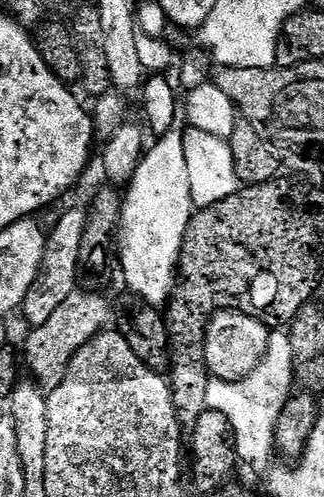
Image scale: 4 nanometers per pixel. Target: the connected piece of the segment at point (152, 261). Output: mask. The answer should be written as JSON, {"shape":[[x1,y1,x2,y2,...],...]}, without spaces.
{"shape":[[177,124,173,128,169,128,169,132,158,135,154,139,155,143,150,143,149,149,139,159,139,166,135,170,135,175,131,177,129,185,126,187,125,193,122,195,122,210,120,212,119,225,117,229,117,244,119,240,119,266,123,269,123,278,127,281,126,288,132,295,142,298,152,308,163,308,168,305,169,299,174,291,177,281,177,265,179,253,183,247,183,237,187,231,187,225,193,213,191,204,191,189,189,188,189,168,185,164,185,144,183,143,184,127]]}

